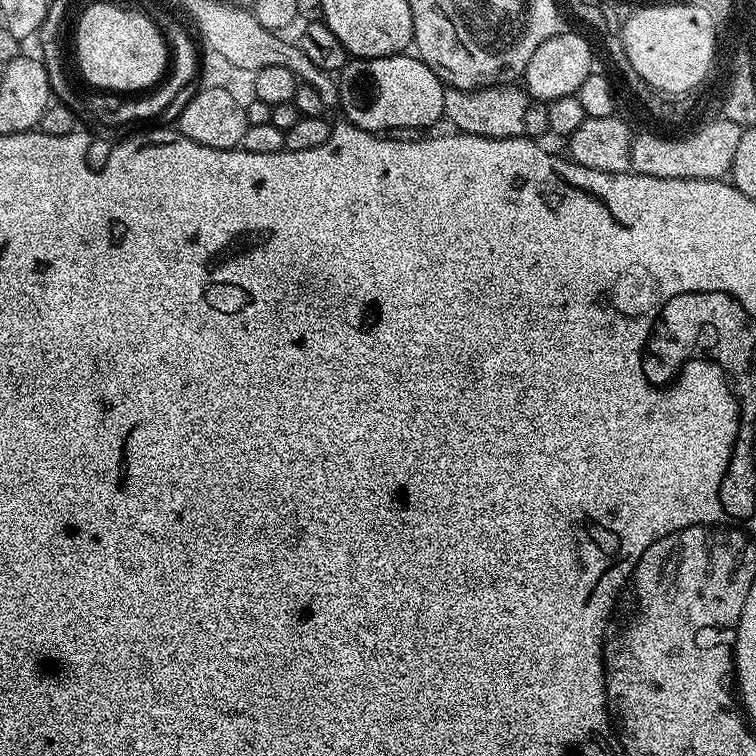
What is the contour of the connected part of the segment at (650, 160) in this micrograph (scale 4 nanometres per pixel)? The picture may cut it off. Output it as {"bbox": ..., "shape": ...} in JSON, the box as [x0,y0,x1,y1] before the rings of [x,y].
{"bbox":[634,121,743,180],"shape":[[[707,121],[704,124],[704,131],[692,140],[668,141],[661,143],[642,141],[634,144],[634,170],[638,174],[646,174],[650,178],[698,178],[699,180],[723,180],[732,171],[734,154],[738,151],[738,142],[742,139],[743,133],[736,130],[737,124],[728,121]]]}

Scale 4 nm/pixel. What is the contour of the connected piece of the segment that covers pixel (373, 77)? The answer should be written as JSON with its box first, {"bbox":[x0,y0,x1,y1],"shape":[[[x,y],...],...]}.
{"bbox":[338,54,446,134],"shape":[[[415,54],[383,56],[369,60],[352,58],[340,69],[338,79],[340,79],[340,108],[344,111],[343,119],[367,132],[384,134],[389,128],[398,126],[414,126],[428,130],[431,129],[431,124],[445,119],[446,85],[438,78],[438,74],[434,74],[434,70],[430,66],[426,66],[423,60]]]}

